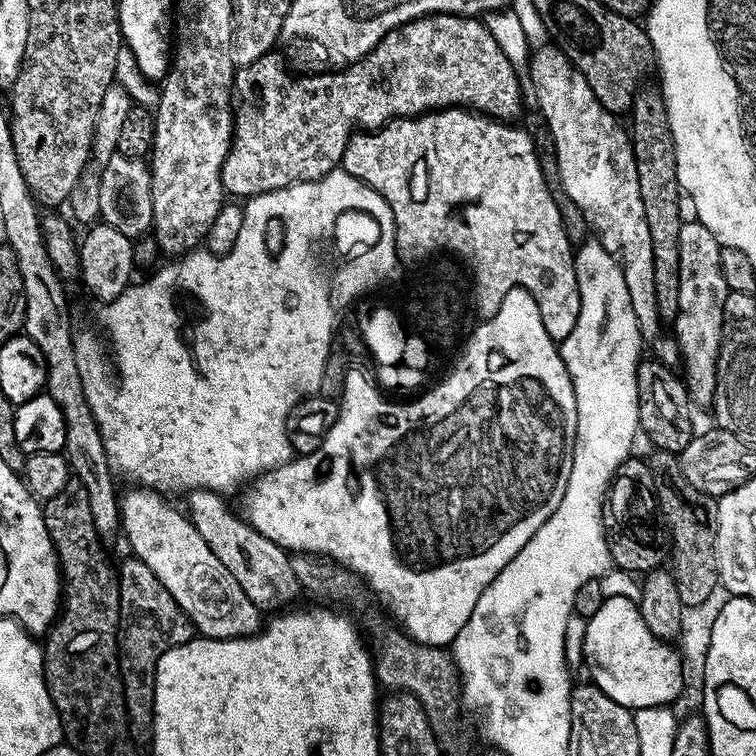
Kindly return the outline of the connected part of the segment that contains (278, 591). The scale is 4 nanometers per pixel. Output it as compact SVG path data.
M193 490L187 493L186 500L188 500L186 515L191 520L194 530L198 530L198 534L202 534L202 539L206 542L206 546L210 546L210 550L214 550L214 554L220 559L222 566L226 566L226 570L230 570L230 574L234 574L234 579L238 581L238 586L242 586L242 591L245 592L246 598L250 598L250 602L254 602L256 608L261 610L276 608L272 610L280 610L285 606L291 605L288 603L296 595L301 595L302 589L298 578L294 578L294 568L289 553L274 542L270 542L270 538L258 534L258 530L254 530L252 524L245 522L237 513L236 517L228 509L228 504L224 501L227 499L221 493Z

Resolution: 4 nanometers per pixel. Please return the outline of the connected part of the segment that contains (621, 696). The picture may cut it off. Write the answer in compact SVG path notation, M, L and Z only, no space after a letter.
M610 597L602 602L598 614L587 617L584 625L583 667L588 667L587 679L626 709L663 708L671 705L680 692L685 691L682 680L680 653L675 647L658 639L650 630L646 630L646 622L642 622L637 603L625 597Z

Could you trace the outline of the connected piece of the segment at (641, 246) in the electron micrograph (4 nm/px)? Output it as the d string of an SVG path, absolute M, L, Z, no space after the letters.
M556 46L540 48L532 56L532 88L540 103L540 112L548 123L548 132L556 143L556 173L560 176L560 188L574 198L584 212L591 231L600 245L612 256L626 278L626 291L630 294L630 306L634 306L634 318L638 318L640 335L652 340L651 355L662 364L680 364L680 348L671 335L660 336L662 321L658 314L658 302L654 295L654 250L650 250L650 229L646 226L646 210L642 210L642 190L638 190L638 166L634 162L634 150L629 133L620 129L621 122L607 112L595 97L586 78L573 66Z

